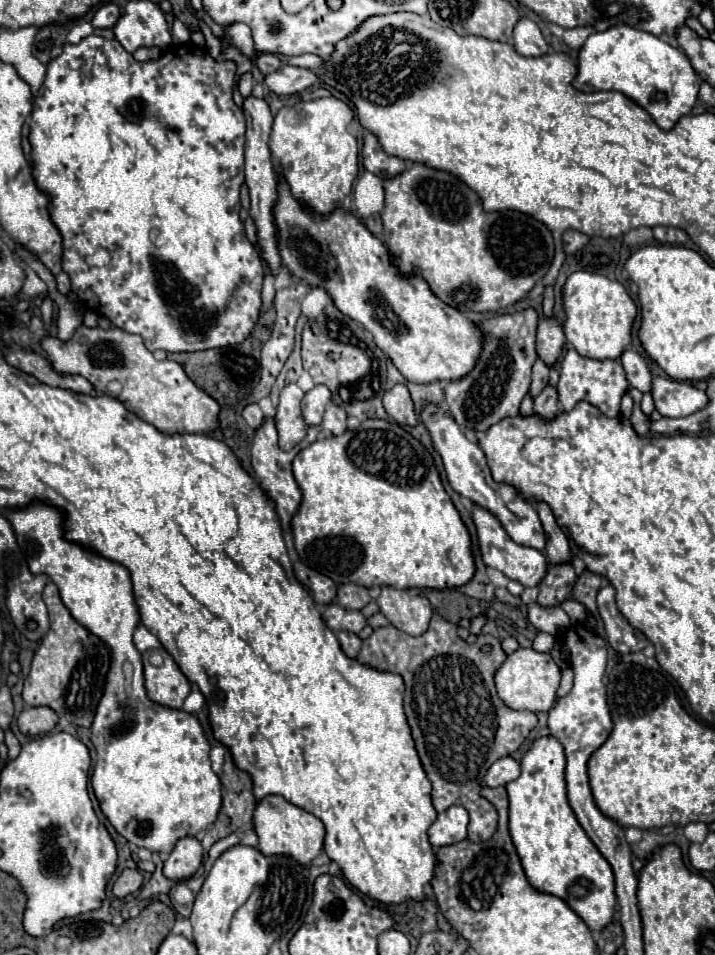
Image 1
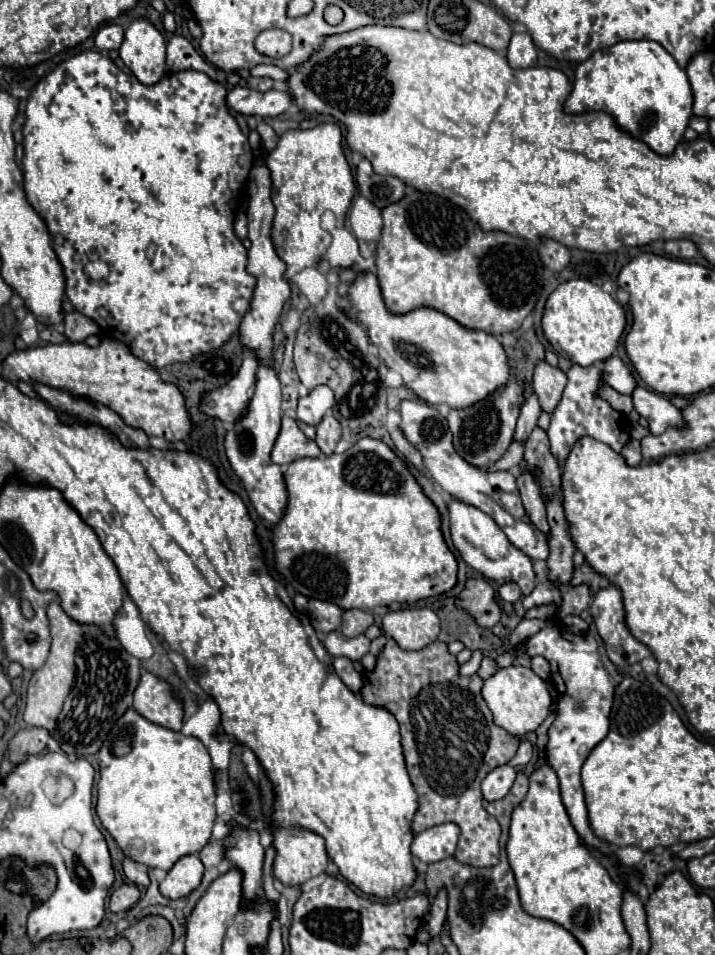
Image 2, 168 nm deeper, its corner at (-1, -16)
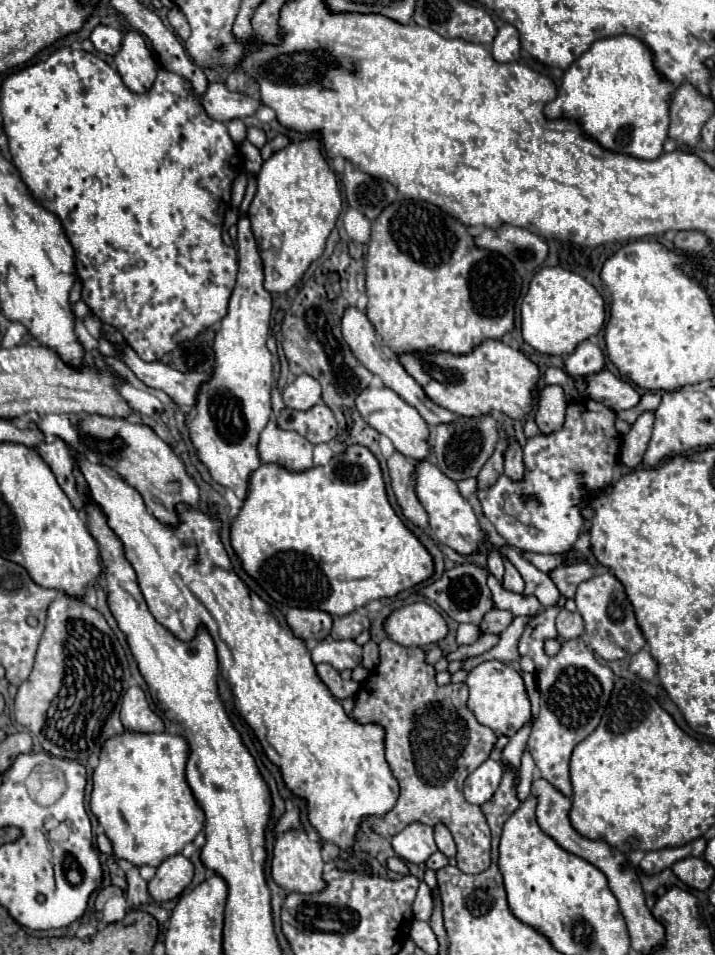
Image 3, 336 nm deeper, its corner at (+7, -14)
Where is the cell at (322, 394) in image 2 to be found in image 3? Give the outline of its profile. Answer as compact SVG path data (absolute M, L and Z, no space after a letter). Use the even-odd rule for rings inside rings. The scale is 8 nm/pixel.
M301 374L285 386L283 402L293 410L309 410L321 402L321 386L315 378L309 378L309 374Z

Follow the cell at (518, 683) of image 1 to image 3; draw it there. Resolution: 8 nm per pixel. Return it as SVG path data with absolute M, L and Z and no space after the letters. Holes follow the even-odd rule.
M499 660L481 662L467 674L465 684L469 688L469 702L467 702L469 710L475 714L475 718L483 726L493 728L493 732L513 736L525 722L529 722L531 704L529 704L529 698L525 692L525 684L523 684L523 678L519 676L519 672L515 672L511 666L507 666Z

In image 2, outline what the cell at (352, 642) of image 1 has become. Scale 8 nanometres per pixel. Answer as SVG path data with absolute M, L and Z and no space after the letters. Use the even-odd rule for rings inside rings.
M339 656L339 658L333 658L333 668L335 672L339 674L339 678L353 690L353 692L359 692L361 684L363 684L363 676L353 668L353 660L345 658L345 656Z

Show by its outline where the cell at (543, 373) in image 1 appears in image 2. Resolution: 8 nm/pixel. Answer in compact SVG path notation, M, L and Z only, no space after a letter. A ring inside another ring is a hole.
M533 392L525 400L525 404L521 408L521 414L519 414L519 420L517 420L517 428L515 428L515 440L527 440L531 430L537 426L539 414L541 414L541 404L537 400L537 394Z

